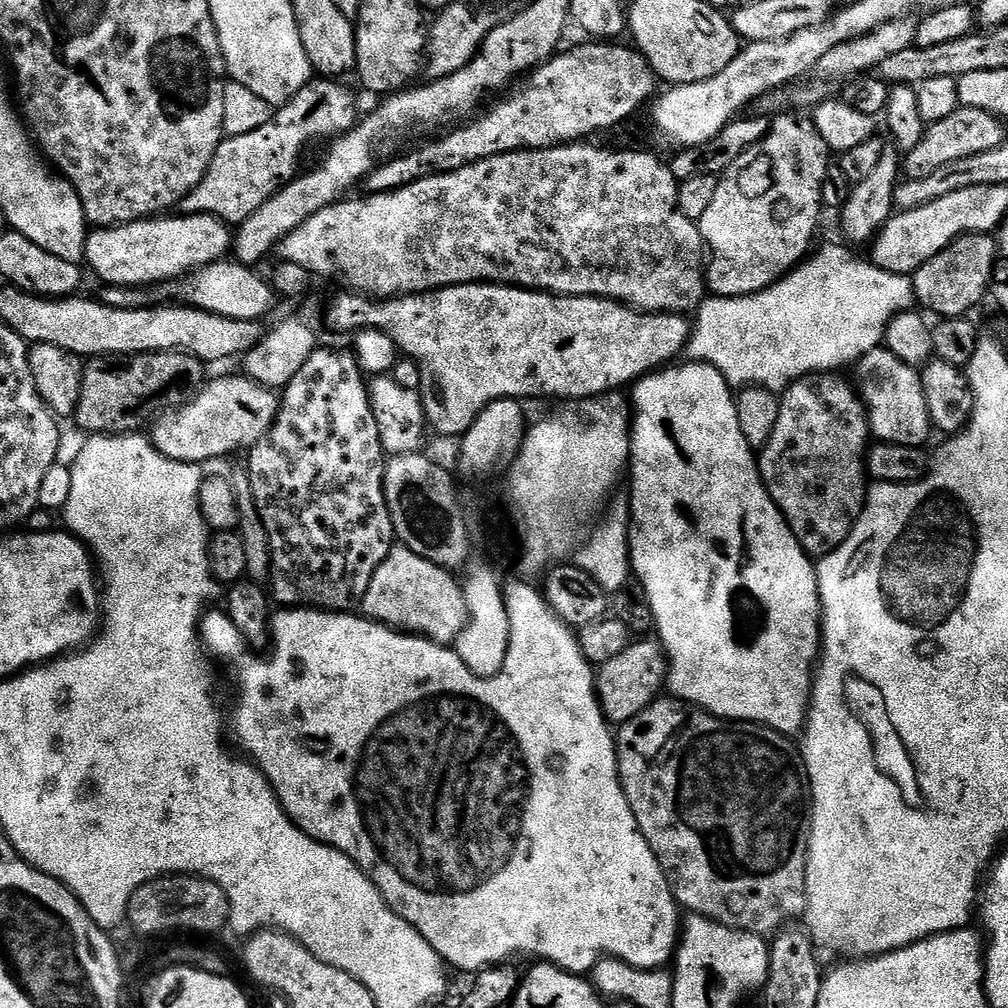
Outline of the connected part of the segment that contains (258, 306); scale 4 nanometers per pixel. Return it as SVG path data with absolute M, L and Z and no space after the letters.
M235 258L216 260L196 269L185 272L173 280L164 280L160 284L141 286L139 288L105 287L102 295L103 303L112 308L150 308L153 306L176 305L185 308L200 308L203 312L213 312L235 320L263 321L263 316L272 312L278 301L278 293L267 279L259 280L249 265L240 263Z

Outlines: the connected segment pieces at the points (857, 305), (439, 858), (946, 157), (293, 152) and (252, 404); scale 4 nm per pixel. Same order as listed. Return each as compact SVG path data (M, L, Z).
M832 244L829 248L822 249L816 257L813 255L811 258L805 259L803 263L793 268L784 279L773 284L771 288L763 288L753 296L712 296L705 299L694 316L695 326L692 329L692 339L688 341L686 349L687 359L697 364L713 364L726 377L733 389L740 390L745 386L755 386L757 388L768 388L771 392L780 394L783 393L784 389L790 387L794 381L801 380L806 375L835 373L840 370L843 364L850 363L849 365L851 365L853 362L858 362L870 350L881 347L884 344L884 329L888 327L890 321L900 315L901 312L909 311L917 303L916 289L912 287L909 277L882 270L874 262L868 261L867 264L864 260L855 260L847 252L849 249L844 248Z
M512 580L509 583L507 581L503 585L504 605L506 606L507 618L510 622L512 641L508 644L508 657L502 666L502 670L498 674L486 677L476 676L471 672L466 666L466 662L462 662L460 655L451 647L435 644L432 640L425 640L423 636L398 632L395 628L389 628L387 624L378 624L375 620L365 618L360 614L352 616L356 614L326 612L303 606L296 606L291 610L280 610L284 612L277 611L272 617L270 651L267 654L257 655L253 649L248 647L248 642L240 632L240 628L234 626L234 622L228 616L227 611L220 610L220 612L212 613L209 611L202 620L202 643L217 661L219 661L218 659L225 660L226 663L233 664L236 667L236 709L232 712L232 720L230 716L231 739L232 736L236 739L237 746L241 748L239 751L245 757L250 758L251 763L255 764L264 773L264 777L272 783L272 789L275 790L276 797L283 804L284 810L292 819L292 822L298 825L313 840L318 840L322 844L329 844L332 848L336 848L342 854L346 854L351 858L369 876L380 893L384 895L384 901L388 903L389 907L403 917L408 924L417 928L422 936L426 938L426 942L430 942L430 946L434 946L434 950L444 961L445 965L452 967L453 964L454 967L461 968L464 972L479 974L485 968L491 968L497 964L511 961L513 959L511 956L516 956L519 952L525 952L528 956L536 956L532 958L537 961L557 964L560 968L565 968L567 972L575 972L577 974L591 973L596 963L605 958L622 960L627 964L634 965L636 968L663 969L665 967L664 963L667 960L669 963L675 957L680 942L682 935L682 909L676 903L675 891L672 885L669 884L668 876L662 870L654 850L650 850L646 838L641 834L638 822L632 813L630 802L620 785L620 767L616 757L616 736L610 727L608 717L604 714L604 707L600 704L597 673L594 671L594 665L584 653L577 633L558 618L558 614L549 606L548 601L544 599L541 589L539 587L530 588L529 584L531 583L529 581L520 580Z
M959 107L950 118L942 118L936 124L928 124L924 136L914 146L914 150L906 153L902 160L902 172L907 179L917 180L926 174L934 174L942 166L954 162L958 158L970 158L974 154L986 154L1006 142L1004 136L1005 121L994 114L986 114L986 110Z
M332 78L313 79L312 83L307 84L306 87L304 87L303 90L292 99L292 101L288 104L279 105L279 107L275 109L272 119L266 122L266 126L258 126L258 130L250 130L250 134L228 136L227 138L221 140L218 150L210 162L208 172L204 175L202 182L198 185L198 187L195 188L194 191L192 191L191 194L178 205L179 211L189 216L216 216L219 220L224 221L224 223L229 226L239 226L243 224L246 218L250 218L250 214L254 214L254 210L258 210L258 206L262 206L262 202L269 200L269 198L272 197L277 190L286 187L289 182L296 179L298 175L298 169L296 169L296 167L300 164L300 155L302 155L303 152L315 142L315 140L326 139L325 141L327 141L329 138L339 138L343 136L344 133L351 132L352 129L356 127L358 123L358 115L356 116L356 96L350 89L343 88L340 84L343 83L337 82Z
M243 374L228 376L225 380L209 379L187 404L181 404L179 408L163 413L151 425L153 428L152 432L150 431L150 439L155 448L168 460L204 466L207 465L207 460L220 460L227 452L236 452L239 448L253 448L275 424L276 416L280 413L280 403L273 389L263 388L261 384Z

